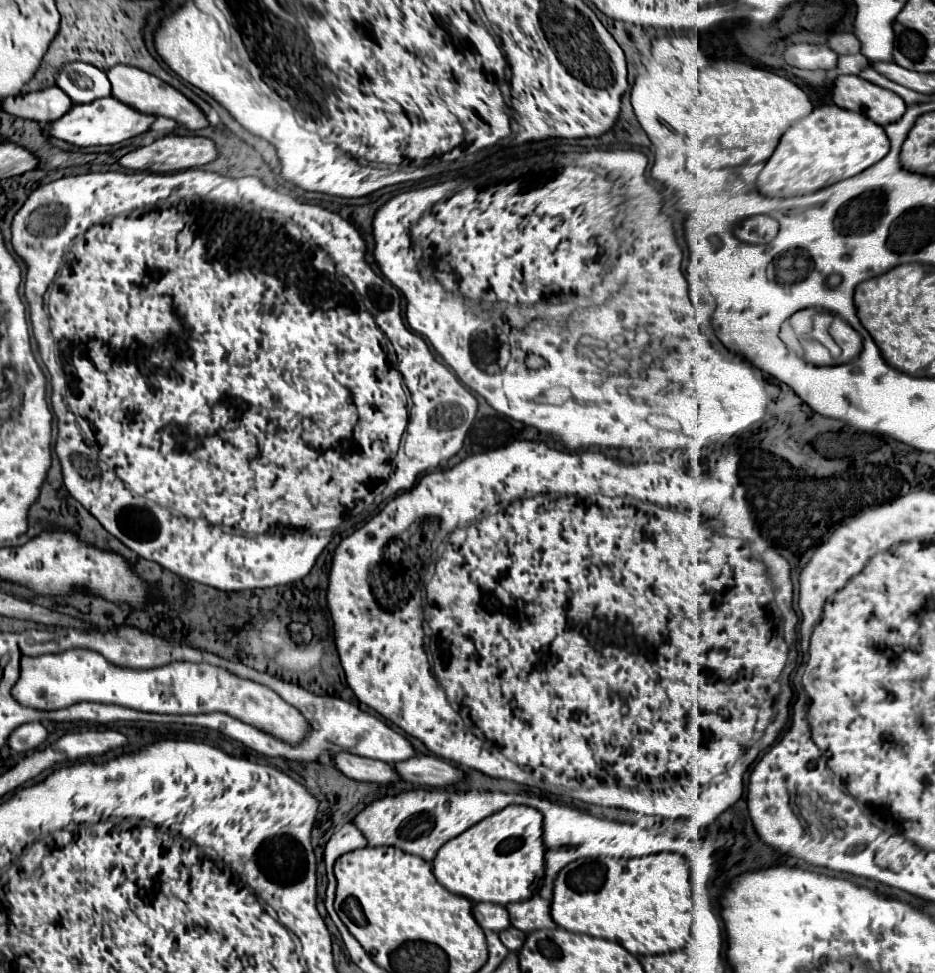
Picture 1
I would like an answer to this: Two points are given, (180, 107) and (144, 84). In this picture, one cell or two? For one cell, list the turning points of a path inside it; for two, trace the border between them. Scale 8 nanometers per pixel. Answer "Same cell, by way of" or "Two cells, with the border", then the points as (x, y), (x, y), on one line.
Same cell, by way of (159, 97)

